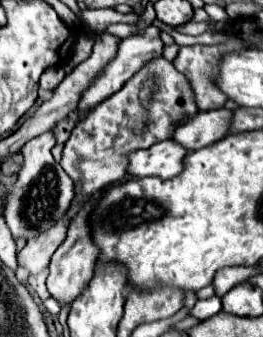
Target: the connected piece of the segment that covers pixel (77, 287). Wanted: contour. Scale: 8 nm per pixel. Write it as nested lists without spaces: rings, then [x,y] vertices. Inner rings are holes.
[[[94,194],[94,198],[84,206],[82,212],[78,212],[78,216],[72,220],[70,228],[68,228],[68,236],[66,240],[60,244],[60,248],[54,252],[52,262],[50,262],[50,276],[48,276],[48,292],[50,296],[62,306],[62,308],[70,308],[72,302],[84,292],[84,288],[88,286],[88,282],[94,276],[94,260],[98,256],[98,248],[94,248],[94,244],[90,244],[90,232],[86,232],[86,212],[90,212],[90,208],[94,208],[94,200],[98,198],[98,194]]]

